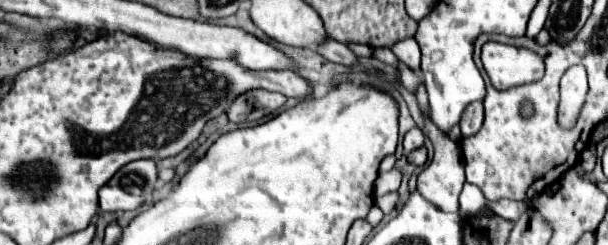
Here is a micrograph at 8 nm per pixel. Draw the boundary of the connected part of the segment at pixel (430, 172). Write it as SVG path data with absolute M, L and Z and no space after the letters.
M427 119L425 133L433 141L435 155L429 167L423 169L423 173L417 179L417 189L429 197L429 201L435 201L437 207L457 213L459 203L457 197L461 193L461 187L465 183L465 171L463 171L463 159L459 145L451 141L449 137L441 137L437 129L433 129L433 123Z

